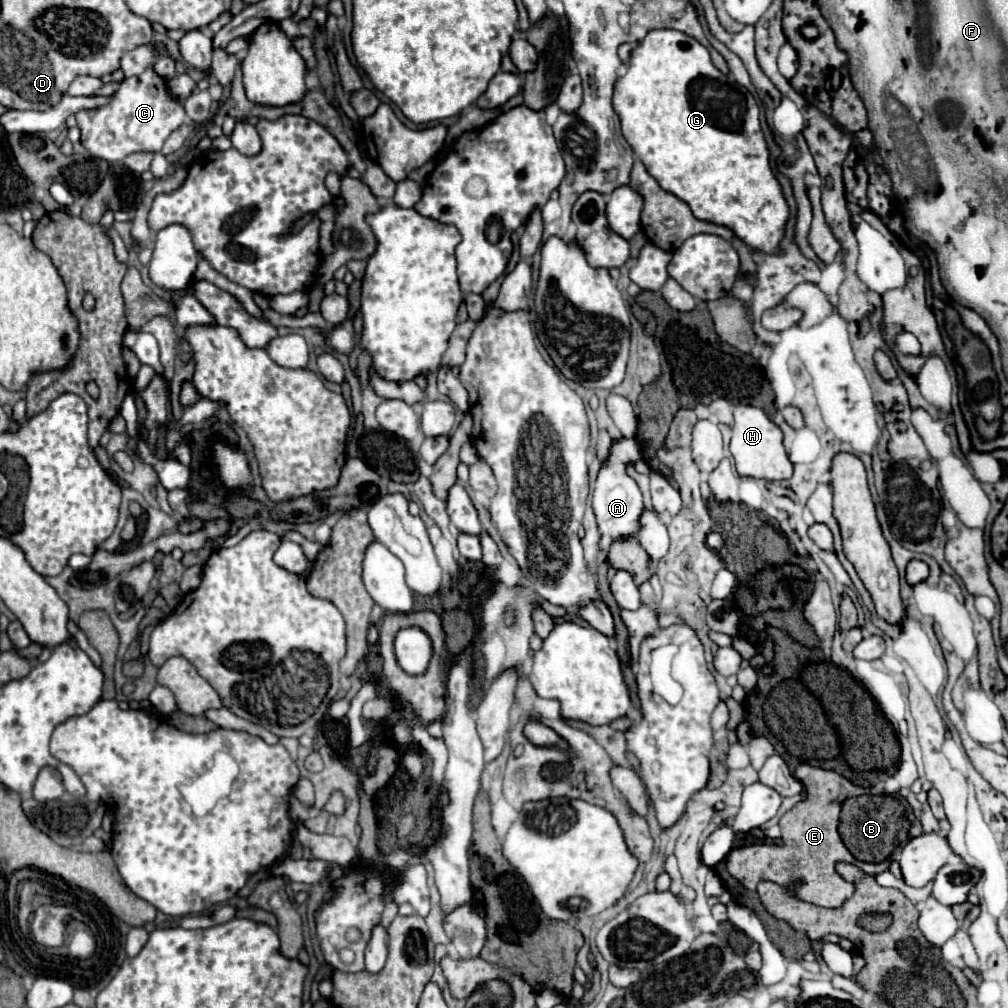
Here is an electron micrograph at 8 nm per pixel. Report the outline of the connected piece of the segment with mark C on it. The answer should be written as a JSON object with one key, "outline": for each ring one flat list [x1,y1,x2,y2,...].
{"outline":[[148,68,140,76,124,78,120,88,112,94,112,100,104,108,82,110,76,114,78,128,82,132,84,148,106,162,120,162,134,152,160,152,164,140,188,122,184,106,172,98,166,82]]}

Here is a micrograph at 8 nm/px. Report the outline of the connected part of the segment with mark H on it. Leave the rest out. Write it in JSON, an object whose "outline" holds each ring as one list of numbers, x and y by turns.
{"outline":[[736,406,734,408,734,424,732,424,732,440,730,452,736,462,736,470,740,476,752,476,760,480,788,480,794,472,792,462,786,456,782,444,782,430,756,406]]}

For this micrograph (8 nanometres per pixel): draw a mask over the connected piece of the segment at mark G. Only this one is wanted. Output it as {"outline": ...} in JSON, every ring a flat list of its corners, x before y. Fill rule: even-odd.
{"outline":[[652,30,652,32,648,32,648,36,642,42,638,42,638,46,632,50,632,58,630,58,630,64,626,66,626,74,620,76,616,86,614,86,614,110,620,116,622,134,624,134,626,142,636,152,636,156,644,162,648,174,654,176,664,190,670,190,674,196,682,198,690,206,690,210,694,210,696,218,702,218,706,222,714,222,718,226,730,228,752,250,762,250,766,254,778,254,780,252,780,242,784,238,784,228,786,228,790,210,788,210,786,198,782,194,782,186,776,180,776,176,772,172,772,166,770,166,770,150,768,150,766,138,764,138,762,128,760,128,758,104,756,104,754,96,744,86,740,86,734,80,730,80,728,76,724,76,712,64,706,46,702,46,698,40,686,36,678,30]]}

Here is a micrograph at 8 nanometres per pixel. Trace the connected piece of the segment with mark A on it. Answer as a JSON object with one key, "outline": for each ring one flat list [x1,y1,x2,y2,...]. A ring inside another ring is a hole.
{"outline":[[618,438,612,442,610,454,606,462,600,466,598,478,594,482,594,494,592,494,592,508,598,520,600,534,608,534,610,538,628,538,638,534,638,516,642,514,644,502,638,484,634,482,634,478,628,476,626,468,634,466,640,460,642,460,640,444,634,438]]}

